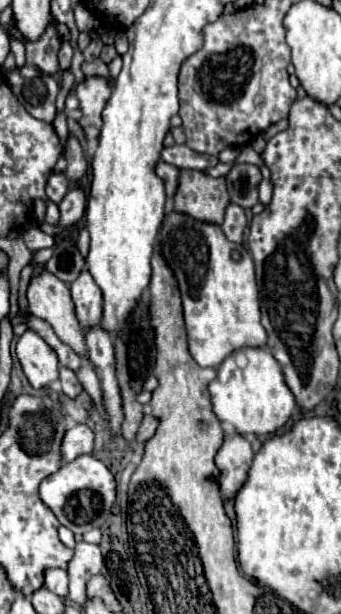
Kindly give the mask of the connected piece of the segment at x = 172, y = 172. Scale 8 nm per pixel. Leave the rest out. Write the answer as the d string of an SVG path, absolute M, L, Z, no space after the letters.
M158 161L158 165L156 165L156 175L164 181L166 195L168 195L168 197L174 197L174 191L176 191L176 185L178 185L178 167L172 167L170 163Z

